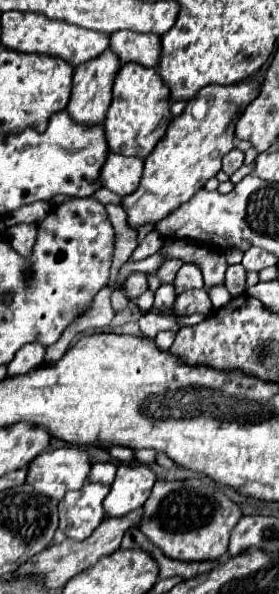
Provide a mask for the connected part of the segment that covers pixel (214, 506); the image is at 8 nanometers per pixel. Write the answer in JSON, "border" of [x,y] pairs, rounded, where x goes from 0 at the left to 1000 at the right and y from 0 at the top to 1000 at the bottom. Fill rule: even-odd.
{"border":[[[713,805],[663,811],[563,811],[534,842],[520,845],[520,865],[498,892],[606,939],[656,946],[785,943],[821,919],[821,899],[871,869],[864,855],[821,842],[771,818],[735,815]]]}

